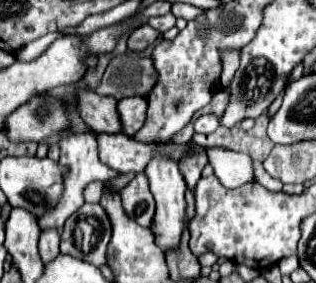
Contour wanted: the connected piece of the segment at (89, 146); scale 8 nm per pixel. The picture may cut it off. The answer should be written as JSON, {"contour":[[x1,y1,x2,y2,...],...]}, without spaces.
{"contour":[[66,131,60,135,58,139,58,145,60,145,60,165,68,165,70,171,66,173,64,177,64,197,62,201,58,203,56,209,48,211,44,217,38,219,38,225,40,229,60,229,64,225,64,221,74,213,78,211,78,207,84,203,82,199,82,189,90,183,90,181,108,181,108,179,114,179,120,175,120,173,102,165,100,159,98,159,98,147,96,147,96,137,92,131,84,131,84,133,74,133,74,131]]}

